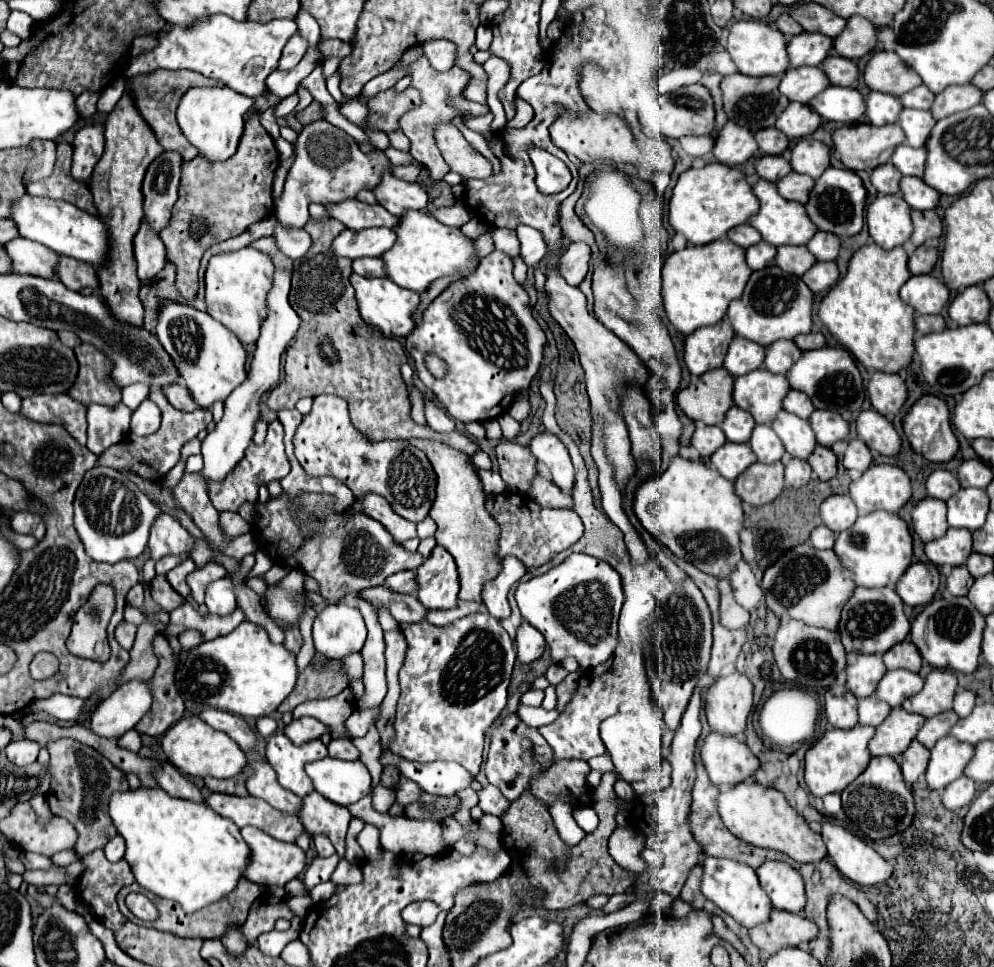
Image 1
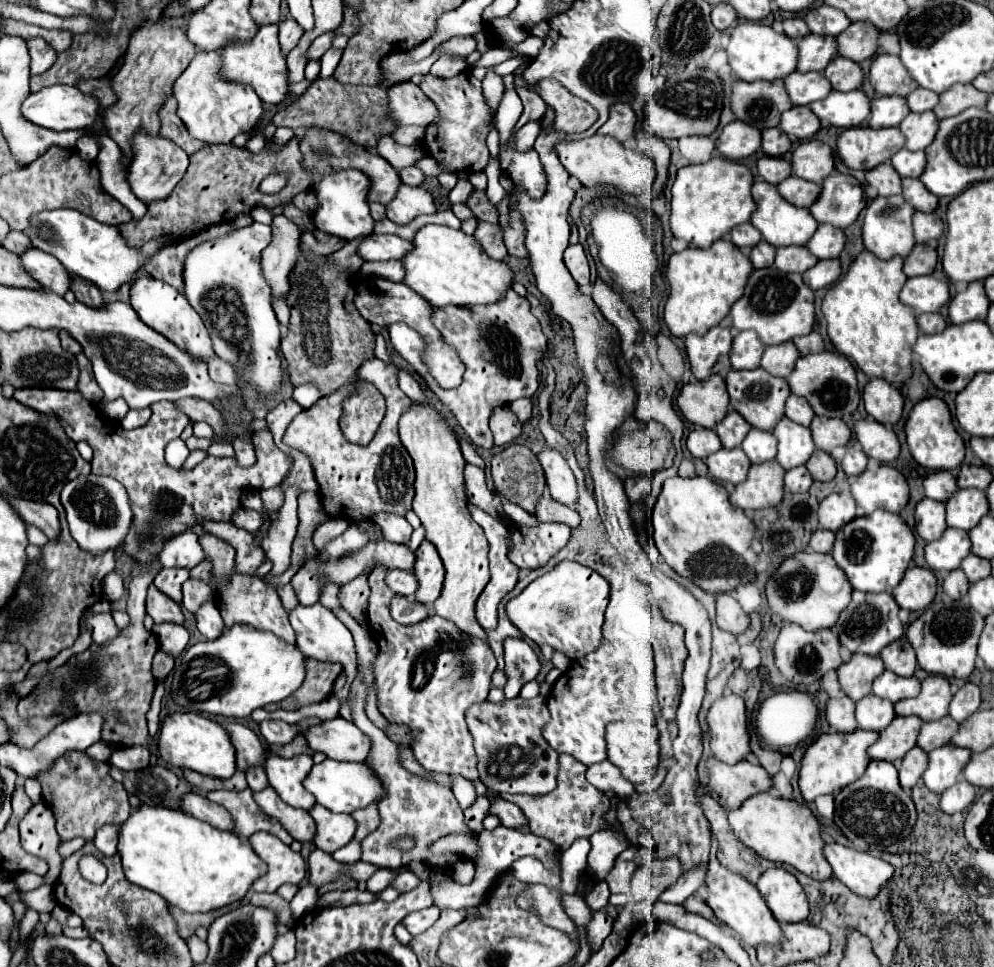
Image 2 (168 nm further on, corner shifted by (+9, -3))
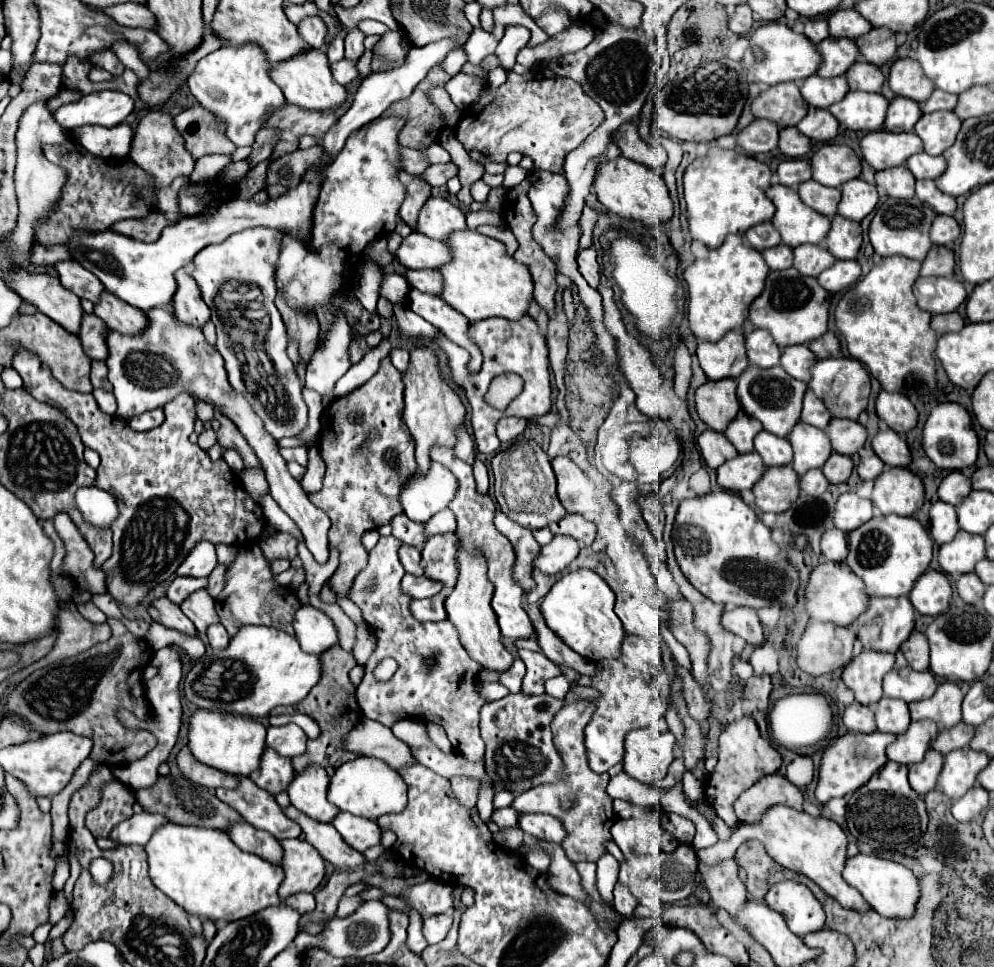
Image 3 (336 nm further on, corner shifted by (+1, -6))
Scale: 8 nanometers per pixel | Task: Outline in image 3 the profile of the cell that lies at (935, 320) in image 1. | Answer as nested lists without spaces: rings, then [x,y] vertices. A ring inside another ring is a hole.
[[[945,313],[945,315],[933,315],[931,327],[937,331],[937,335],[949,333],[949,331],[961,331],[963,329],[963,319],[959,313]]]

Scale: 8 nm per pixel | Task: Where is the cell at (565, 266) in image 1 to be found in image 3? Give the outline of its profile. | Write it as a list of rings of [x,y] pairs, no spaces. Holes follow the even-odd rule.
[[[593,247],[589,249],[581,249],[577,255],[577,263],[579,263],[579,273],[585,277],[585,281],[591,287],[597,287],[599,283],[599,263],[597,263],[597,253]]]

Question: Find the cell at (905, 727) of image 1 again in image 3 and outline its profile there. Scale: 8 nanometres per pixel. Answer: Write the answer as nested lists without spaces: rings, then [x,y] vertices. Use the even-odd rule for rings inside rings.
[[[911,721],[909,729],[887,747],[889,761],[901,765],[913,765],[923,759],[927,749],[931,747],[933,739],[937,737],[939,727],[933,721]]]

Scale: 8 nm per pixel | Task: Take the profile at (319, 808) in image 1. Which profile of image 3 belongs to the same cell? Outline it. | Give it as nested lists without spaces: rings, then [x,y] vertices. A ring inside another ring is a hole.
[[[339,813],[337,819],[333,819],[331,823],[339,835],[345,839],[345,843],[349,847],[353,847],[355,851],[365,851],[367,847],[373,847],[381,841],[381,829],[375,821],[369,821],[365,817],[353,817],[349,813]]]

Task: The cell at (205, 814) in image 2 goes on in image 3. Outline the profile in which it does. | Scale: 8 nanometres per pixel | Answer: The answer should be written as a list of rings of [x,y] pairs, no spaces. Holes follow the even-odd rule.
[[[237,821],[229,825],[227,835],[233,839],[235,845],[239,845],[243,851],[255,853],[269,863],[279,865],[281,863],[281,847],[275,837],[271,837],[267,831],[259,831],[247,821]]]

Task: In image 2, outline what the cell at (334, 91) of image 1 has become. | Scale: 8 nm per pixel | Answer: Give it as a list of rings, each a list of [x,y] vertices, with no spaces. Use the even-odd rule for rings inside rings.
[[[331,48],[331,50],[321,58],[321,74],[319,74],[319,76],[321,76],[321,78],[333,76],[333,72],[335,72],[341,56],[343,56],[343,50],[341,50],[341,48]]]

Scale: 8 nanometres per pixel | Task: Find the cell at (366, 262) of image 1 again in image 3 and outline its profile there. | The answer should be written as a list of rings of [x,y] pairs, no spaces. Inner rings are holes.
[[[407,269],[405,279],[411,287],[415,287],[423,293],[433,293],[433,295],[441,293],[441,275],[435,269],[421,269],[421,271]]]

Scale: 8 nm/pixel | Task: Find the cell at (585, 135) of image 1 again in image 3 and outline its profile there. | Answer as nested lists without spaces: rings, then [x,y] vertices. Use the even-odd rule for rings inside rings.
[[[623,155],[599,165],[593,187],[599,201],[615,215],[637,219],[647,225],[659,225],[673,215],[673,201],[669,199],[663,177],[641,163],[631,163],[631,159],[625,159]]]

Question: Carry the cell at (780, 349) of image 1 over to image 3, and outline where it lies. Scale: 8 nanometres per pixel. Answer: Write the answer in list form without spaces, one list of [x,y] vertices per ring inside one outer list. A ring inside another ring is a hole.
[[[793,345],[781,349],[781,367],[799,381],[809,381],[809,367],[815,363],[815,355],[807,345]]]

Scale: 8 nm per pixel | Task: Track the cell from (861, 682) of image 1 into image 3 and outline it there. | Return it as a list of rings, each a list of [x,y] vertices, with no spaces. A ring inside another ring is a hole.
[[[861,651],[859,657],[853,657],[849,661],[849,665],[843,669],[843,683],[855,693],[855,699],[863,705],[875,705],[881,697],[883,697],[883,689],[881,689],[881,681],[887,675],[887,671],[893,669],[895,663],[895,655],[893,653],[881,653],[881,651]]]

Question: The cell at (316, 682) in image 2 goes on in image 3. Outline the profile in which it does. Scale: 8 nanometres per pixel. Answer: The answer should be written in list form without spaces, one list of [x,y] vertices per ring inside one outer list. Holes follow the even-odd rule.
[[[337,645],[337,647],[331,647],[329,651],[325,651],[321,655],[321,665],[323,665],[323,671],[321,671],[321,679],[319,679],[317,687],[313,687],[313,691],[301,703],[295,705],[295,709],[299,713],[305,713],[319,723],[321,735],[319,735],[319,739],[313,739],[313,741],[307,743],[305,755],[299,755],[297,759],[291,759],[295,771],[303,771],[311,763],[317,763],[321,767],[327,767],[327,765],[339,767],[345,761],[351,761],[355,757],[353,753],[347,753],[347,751],[341,749],[341,739],[345,737],[345,733],[351,731],[351,727],[355,725],[353,721],[357,717],[361,717],[361,711],[355,703],[355,687],[349,681],[349,671],[357,665],[355,657],[347,651],[343,651]]]

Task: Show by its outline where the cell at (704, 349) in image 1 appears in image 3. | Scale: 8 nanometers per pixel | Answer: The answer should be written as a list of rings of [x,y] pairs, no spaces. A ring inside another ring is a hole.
[[[729,331],[717,343],[701,341],[697,345],[697,357],[705,375],[711,381],[725,377],[737,379],[749,365],[743,343],[745,335],[741,331]]]

